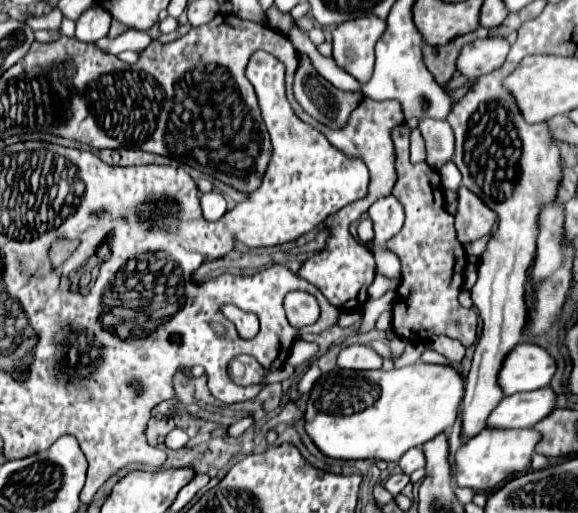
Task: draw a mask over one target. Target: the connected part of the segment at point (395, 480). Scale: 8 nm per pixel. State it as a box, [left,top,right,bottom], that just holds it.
[384,472,410,496]

